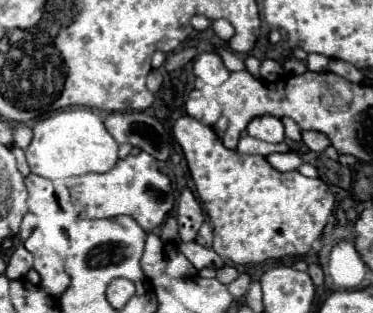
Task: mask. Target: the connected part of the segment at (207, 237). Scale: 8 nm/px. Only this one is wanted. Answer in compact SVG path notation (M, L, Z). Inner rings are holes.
M203 224L203 226L201 226L201 230L199 230L199 234L197 234L195 242L197 242L197 244L201 244L201 246L211 248L211 242L213 242L213 230L211 230L211 226L209 226L209 224Z

